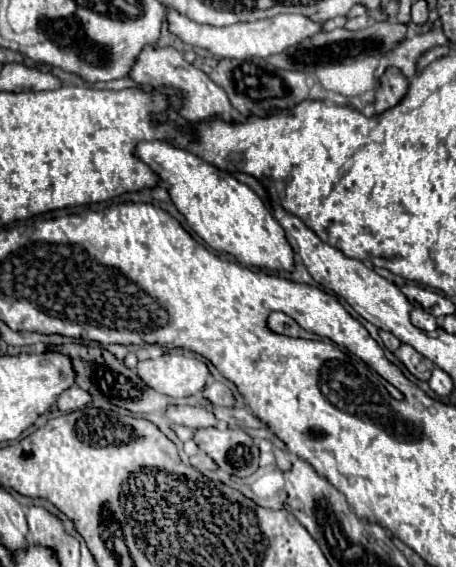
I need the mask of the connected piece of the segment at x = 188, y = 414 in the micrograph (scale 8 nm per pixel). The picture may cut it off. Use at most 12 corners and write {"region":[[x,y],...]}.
{"region":[[170,406],[174,424],[206,428],[218,424],[210,410],[198,406]]}

